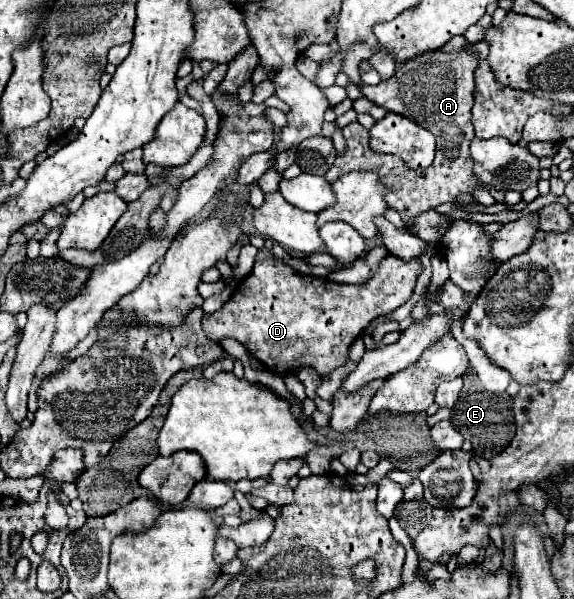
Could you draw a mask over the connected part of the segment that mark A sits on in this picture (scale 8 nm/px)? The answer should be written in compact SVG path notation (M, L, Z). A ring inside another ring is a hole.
M434 50L434 52L424 52L422 56L416 56L416 58L408 60L400 70L394 72L394 76L390 80L382 80L378 86L364 86L362 84L360 90L368 100L372 100L374 104L384 104L386 110L408 116L408 118L414 118L414 122L428 128L436 136L436 142L440 142L438 150L436 150L436 158L434 158L432 166L424 170L411 170L405 166L402 160L398 160L390 154L370 150L368 130L364 126L358 126L358 124L348 124L342 130L342 134L346 138L346 154L338 156L334 166L326 172L326 180L336 182L340 176L344 176L348 172L354 172L354 170L372 170L372 172L380 174L380 178L388 186L396 188L396 192L390 194L386 200L402 216L402 220L408 224L410 234L412 234L410 222L414 222L416 214L434 210L436 206L440 206L444 202L452 202L460 194L474 194L474 190L480 188L478 180L472 172L472 162L470 162L470 154L468 154L468 144L474 138L474 126L472 126L472 120L470 120L470 110L472 110L472 104L474 104L474 66L478 66L478 60L470 52L462 50L462 52L456 52L456 54L448 54L448 52L442 52L442 50Z

